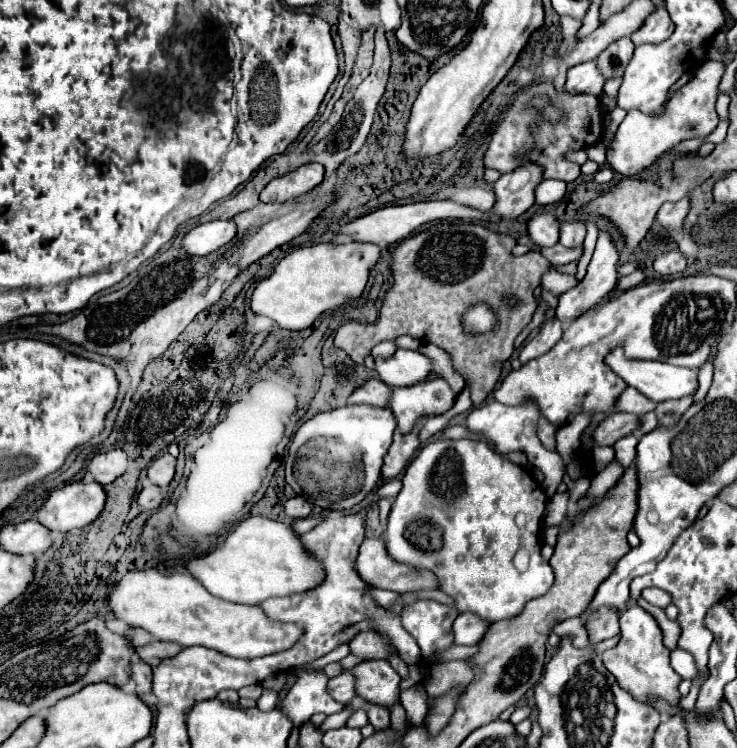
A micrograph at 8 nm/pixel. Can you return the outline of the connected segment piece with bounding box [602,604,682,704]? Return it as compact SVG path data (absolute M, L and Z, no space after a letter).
M638 604L622 612L620 616L620 640L612 650L606 650L602 654L604 666L616 676L618 684L628 690L634 698L648 702L646 698L650 694L660 696L668 700L670 704L676 704L680 700L678 684L682 678L674 672L670 666L670 650L662 644L662 632L656 620Z

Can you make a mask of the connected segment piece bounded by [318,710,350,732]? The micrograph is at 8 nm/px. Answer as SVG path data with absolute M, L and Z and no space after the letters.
M342 710L342 712L330 714L330 716L326 716L326 720L318 726L318 730L320 730L320 732L326 732L326 730L332 730L332 728L340 728L340 726L346 724L348 716L350 716L350 710Z

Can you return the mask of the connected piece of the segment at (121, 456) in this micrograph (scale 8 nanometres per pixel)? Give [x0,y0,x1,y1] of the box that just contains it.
[88,448,128,486]

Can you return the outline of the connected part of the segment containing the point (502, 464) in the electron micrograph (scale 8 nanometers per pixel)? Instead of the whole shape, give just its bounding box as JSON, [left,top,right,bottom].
[386,438,554,622]

